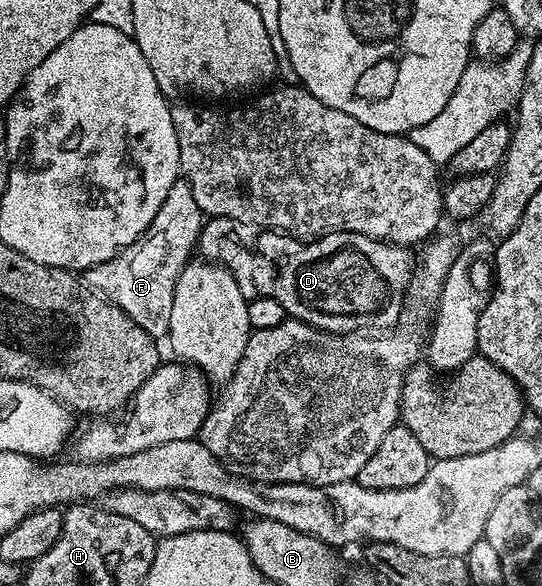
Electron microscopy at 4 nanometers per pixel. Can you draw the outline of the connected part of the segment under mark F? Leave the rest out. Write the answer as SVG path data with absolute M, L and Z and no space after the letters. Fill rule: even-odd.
M184 180L174 182L145 232L132 244L120 250L115 258L109 258L107 262L97 262L95 266L89 267L84 274L85 285L107 298L113 306L119 306L129 318L136 320L136 324L140 324L140 328L144 328L144 332L148 332L151 338L165 339L170 328L172 296L176 290L178 273L183 268L186 260L184 258L190 254L190 245L193 247L198 241L198 235L202 233L203 221L202 209L196 204L196 196L192 196L190 185Z

